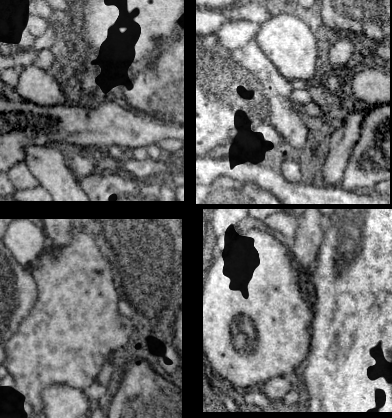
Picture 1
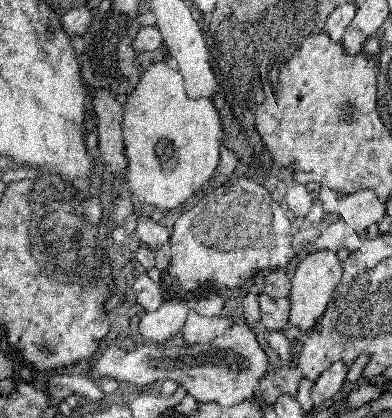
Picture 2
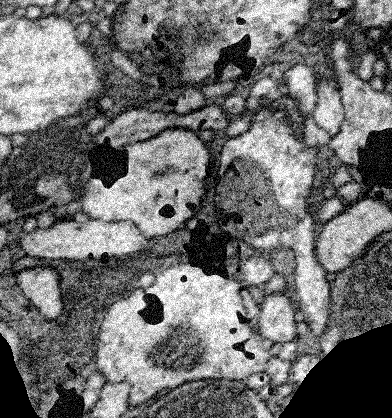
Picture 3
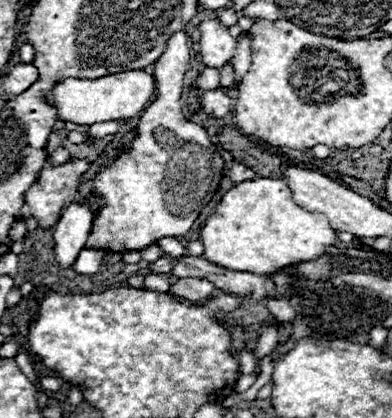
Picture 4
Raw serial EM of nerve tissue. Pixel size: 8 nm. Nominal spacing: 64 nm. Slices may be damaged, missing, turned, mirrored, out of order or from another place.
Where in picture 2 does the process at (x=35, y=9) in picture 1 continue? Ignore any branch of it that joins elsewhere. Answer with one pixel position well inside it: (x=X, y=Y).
(x=155, y=236)

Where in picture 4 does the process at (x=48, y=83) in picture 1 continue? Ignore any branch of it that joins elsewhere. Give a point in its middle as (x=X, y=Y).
(x=89, y=260)

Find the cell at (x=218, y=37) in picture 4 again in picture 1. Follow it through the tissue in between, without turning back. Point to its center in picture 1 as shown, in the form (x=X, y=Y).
(x=64, y=404)

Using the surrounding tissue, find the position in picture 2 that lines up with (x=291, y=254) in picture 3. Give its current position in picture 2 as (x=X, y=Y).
(x=301, y=234)

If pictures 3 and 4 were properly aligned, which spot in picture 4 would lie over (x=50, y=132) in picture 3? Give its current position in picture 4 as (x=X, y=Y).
(x=334, y=324)

